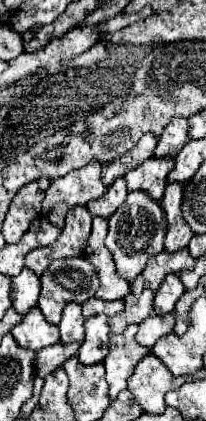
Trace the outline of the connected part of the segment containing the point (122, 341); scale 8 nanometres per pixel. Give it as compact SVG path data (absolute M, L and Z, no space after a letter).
M136 324L124 328L120 334L110 334L110 354L106 356L106 382L110 384L110 400L114 400L128 386L128 378L132 376L136 364L148 354L144 346L140 346L134 336L138 332Z

